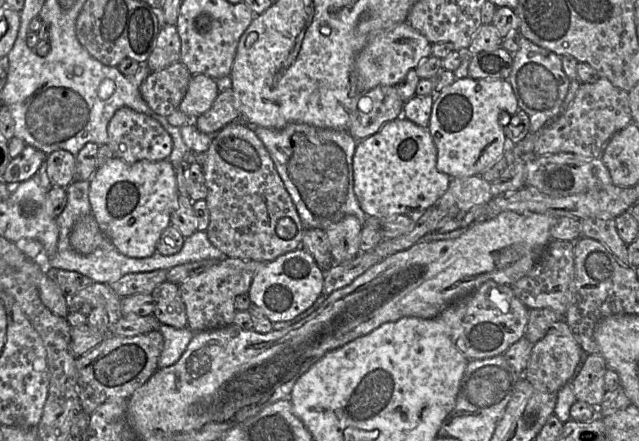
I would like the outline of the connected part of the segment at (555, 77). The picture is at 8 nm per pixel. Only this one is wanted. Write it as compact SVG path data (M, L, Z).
M521 36L520 47L513 55L513 66L508 81L519 109L529 117L529 134L535 134L560 115L571 80L563 70L561 57Z

